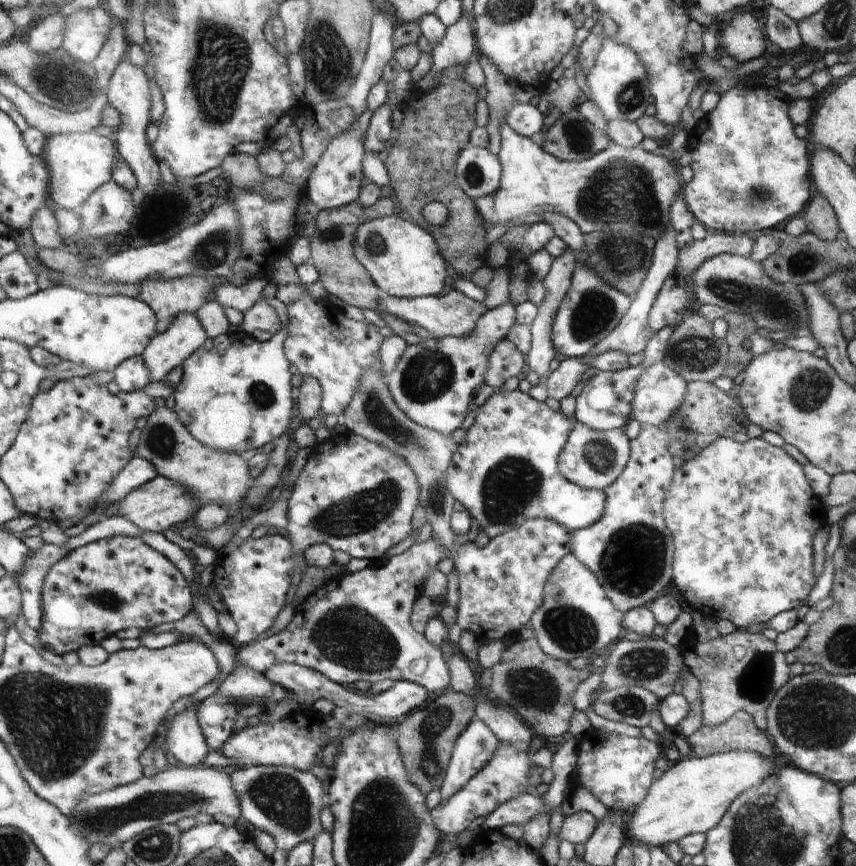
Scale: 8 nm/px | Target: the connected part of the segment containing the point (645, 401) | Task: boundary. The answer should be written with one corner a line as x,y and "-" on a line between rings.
657,361
639,375
635,383
635,397
631,403
631,417
640,424
668,424
686,402
688,382
684,381
674,370
661,361

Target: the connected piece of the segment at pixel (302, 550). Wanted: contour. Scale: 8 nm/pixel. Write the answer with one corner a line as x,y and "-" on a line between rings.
332,434
310,448
308,461
294,485
288,502
288,526
281,531
291,542
293,574
292,585
298,585
303,576
306,551
313,545
327,545
332,551
341,550
352,558
376,562
412,532
410,520
418,506
418,475
406,459
379,443
353,434

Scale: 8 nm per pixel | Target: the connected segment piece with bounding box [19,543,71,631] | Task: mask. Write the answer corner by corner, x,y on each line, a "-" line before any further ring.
45,543
40,549
32,550
27,567
21,574
19,586
23,593
23,613
27,622
40,631
44,621
43,591
50,572
71,554
65,544
55,546

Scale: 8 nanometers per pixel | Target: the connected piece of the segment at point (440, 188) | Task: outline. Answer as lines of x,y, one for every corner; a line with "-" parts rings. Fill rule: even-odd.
456,64
446,68
440,74
441,82
429,91
412,90
401,105
404,118
398,128
400,136
392,144
385,162
389,183
398,198
398,209
436,240
454,274
462,278
470,278
474,271
488,266
484,263
484,252
489,246
484,232
472,244
472,230
484,230
486,219
474,200
460,189
455,174
459,155
470,146
470,135
475,129
474,98
478,96
476,88
463,78
466,66
-
431,201
441,202
448,209
448,218
442,226
433,226
423,217
423,208

